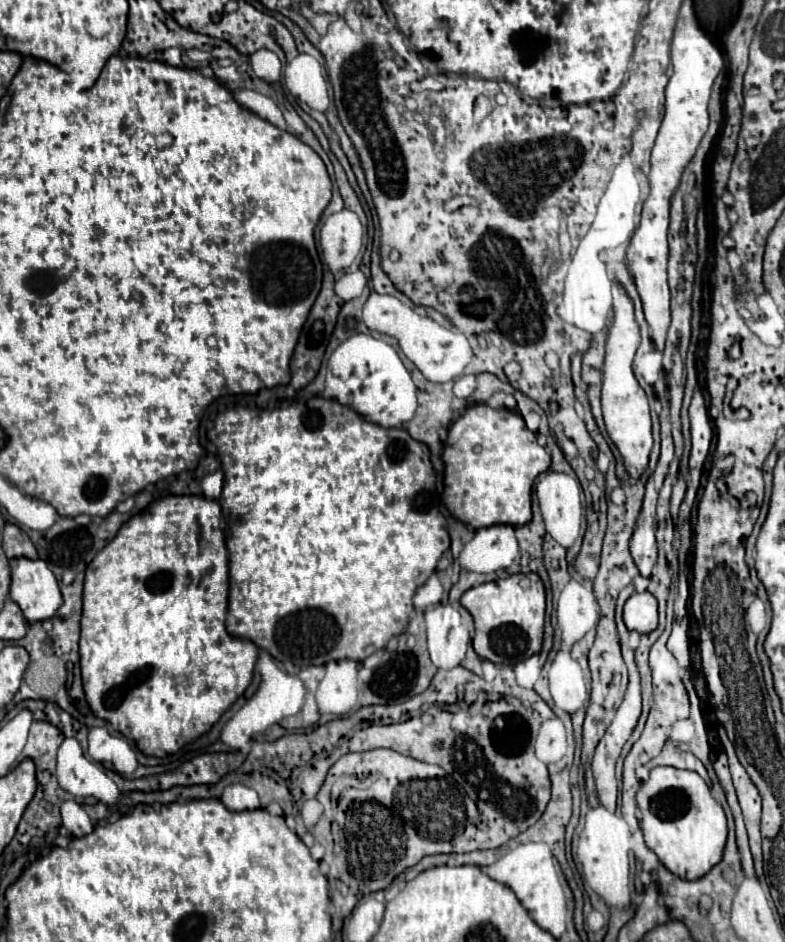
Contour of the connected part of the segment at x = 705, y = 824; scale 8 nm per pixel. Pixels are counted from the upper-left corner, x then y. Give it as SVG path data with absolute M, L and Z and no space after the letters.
M655 767L637 791L637 805L645 843L671 873L691 881L721 861L727 839L727 819L723 807L711 797L709 787L695 771Z

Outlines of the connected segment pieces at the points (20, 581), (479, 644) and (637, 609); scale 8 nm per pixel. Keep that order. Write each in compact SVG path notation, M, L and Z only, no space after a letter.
M11 559L9 599L19 605L27 623L51 619L63 603L59 583L41 559Z
M517 573L491 583L481 583L463 593L461 605L475 621L473 647L481 659L517 665L541 651L545 621L545 587L537 573Z
M645 591L645 593L633 593L625 607L623 607L623 619L629 631L637 633L651 633L657 629L657 601L655 597Z

